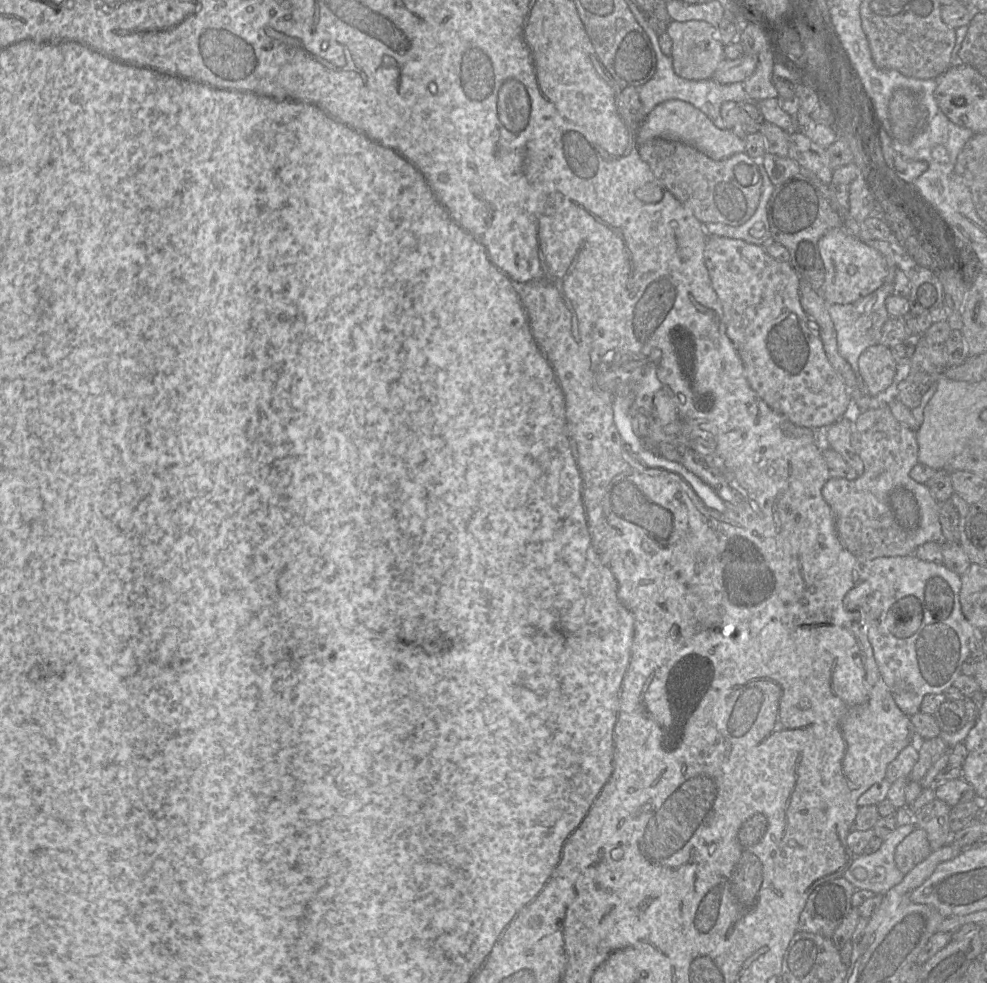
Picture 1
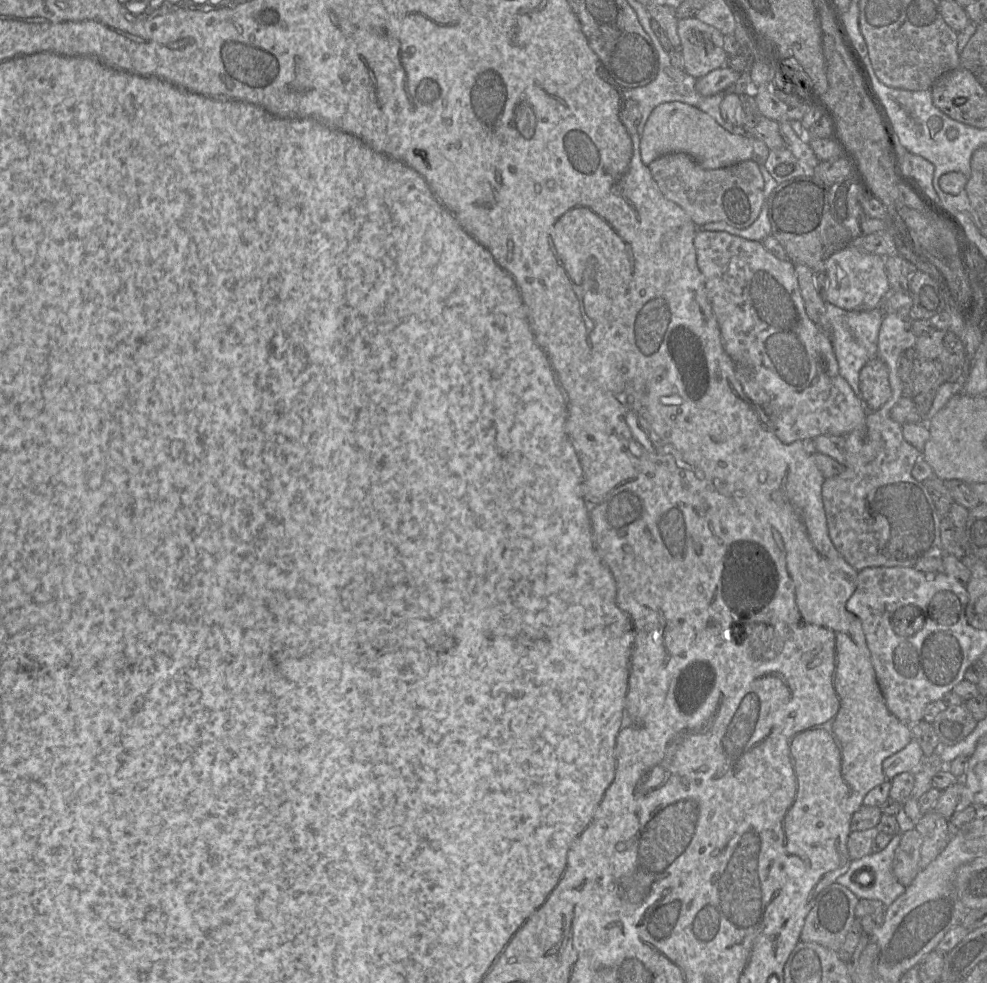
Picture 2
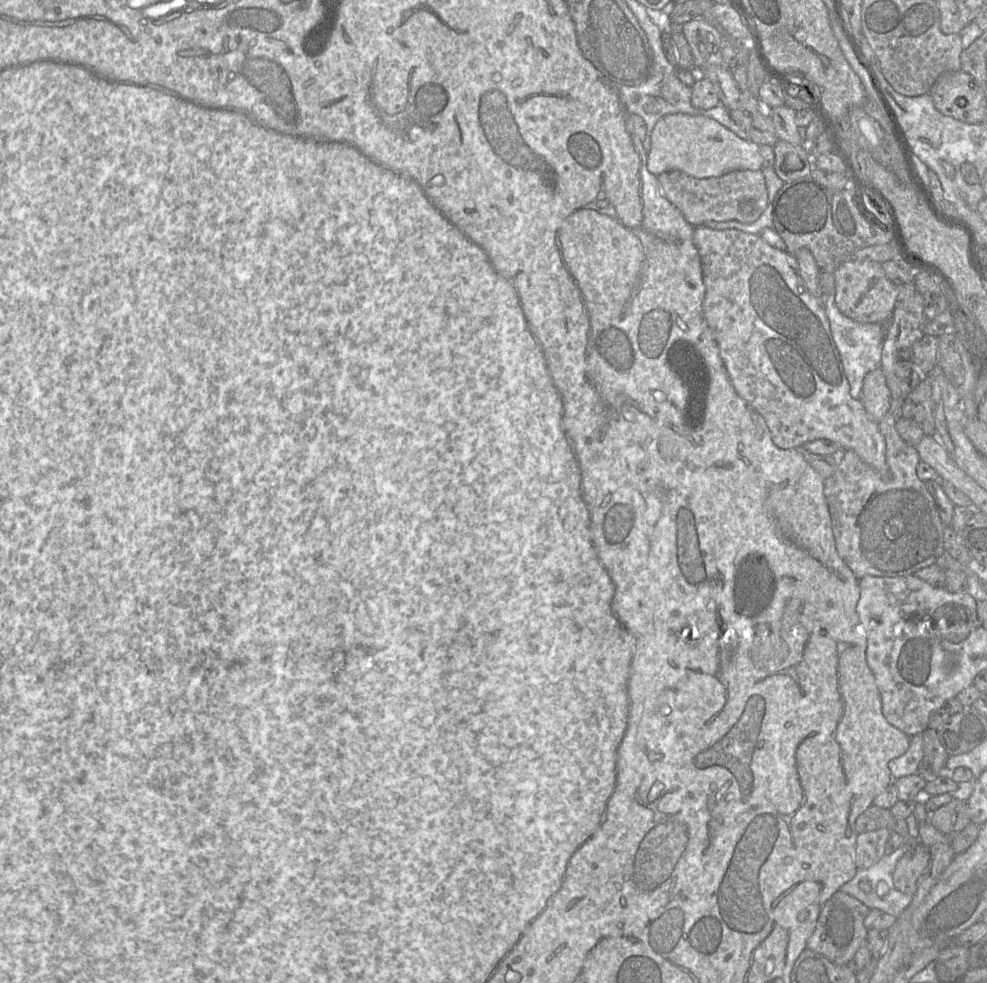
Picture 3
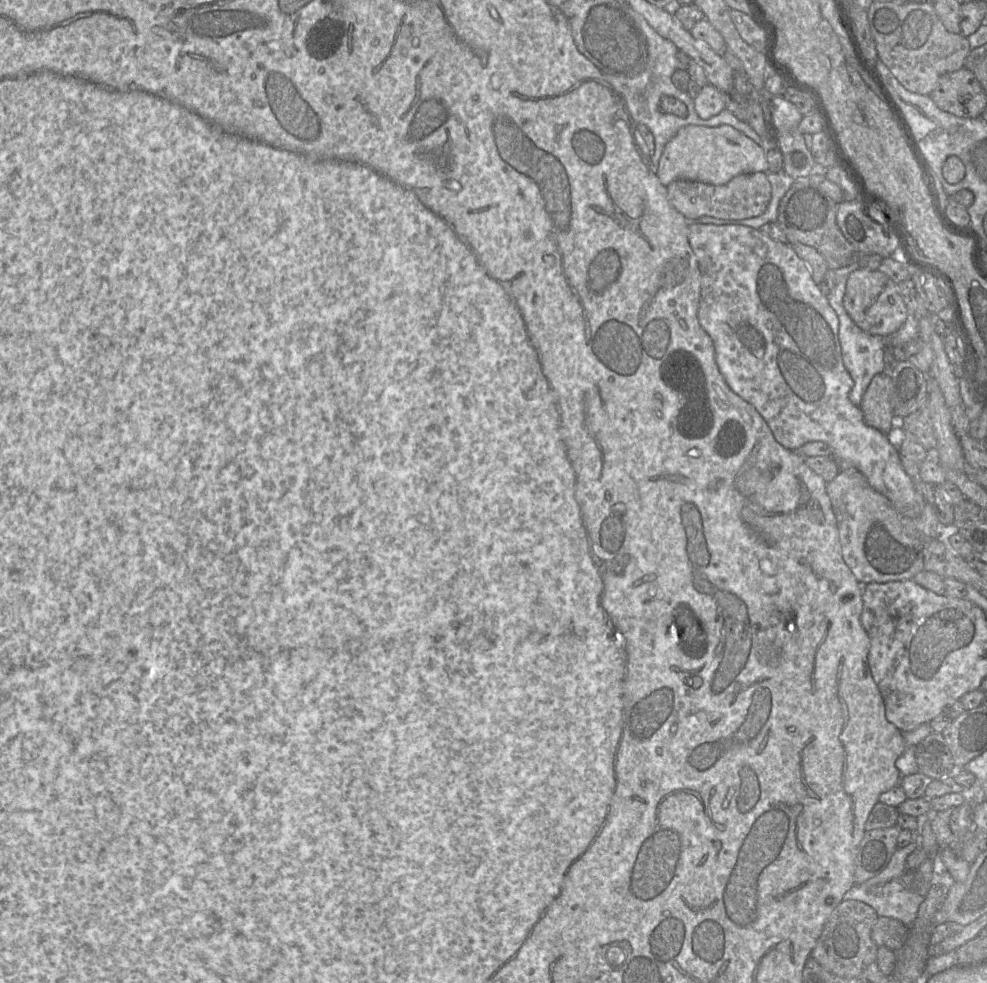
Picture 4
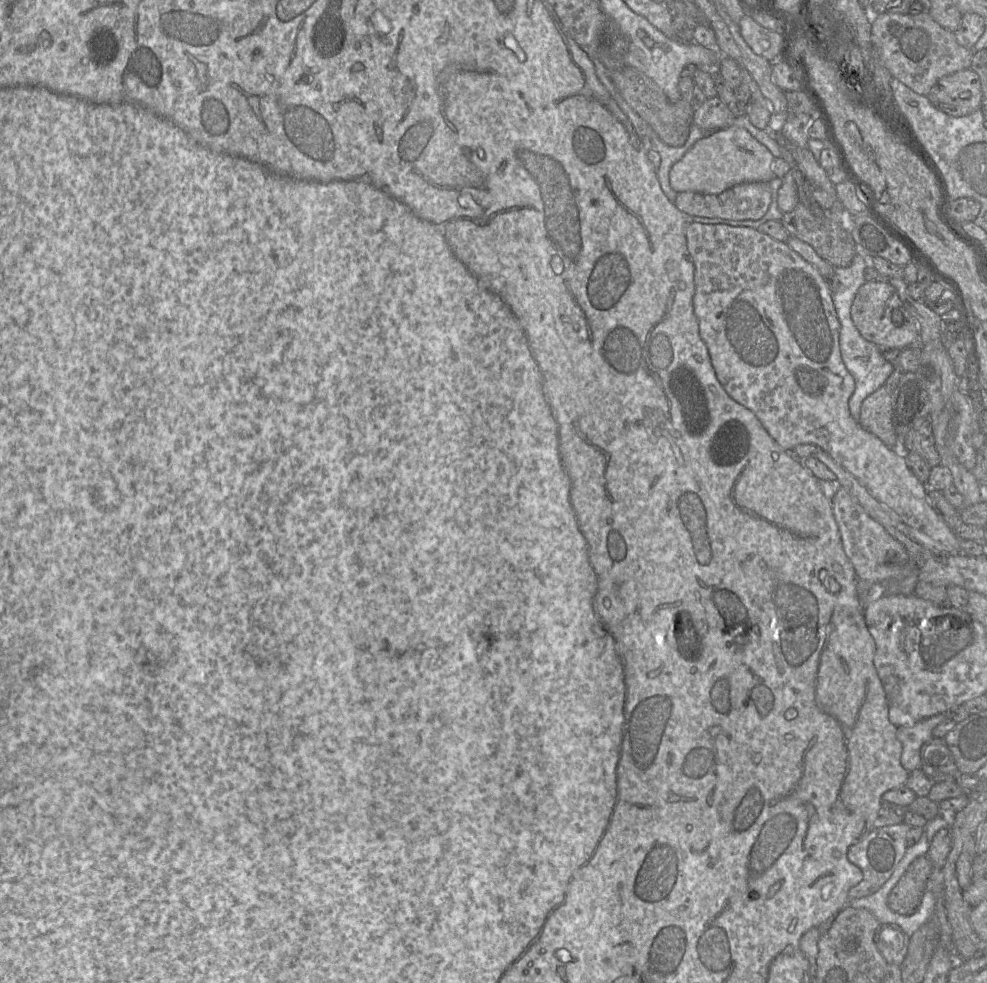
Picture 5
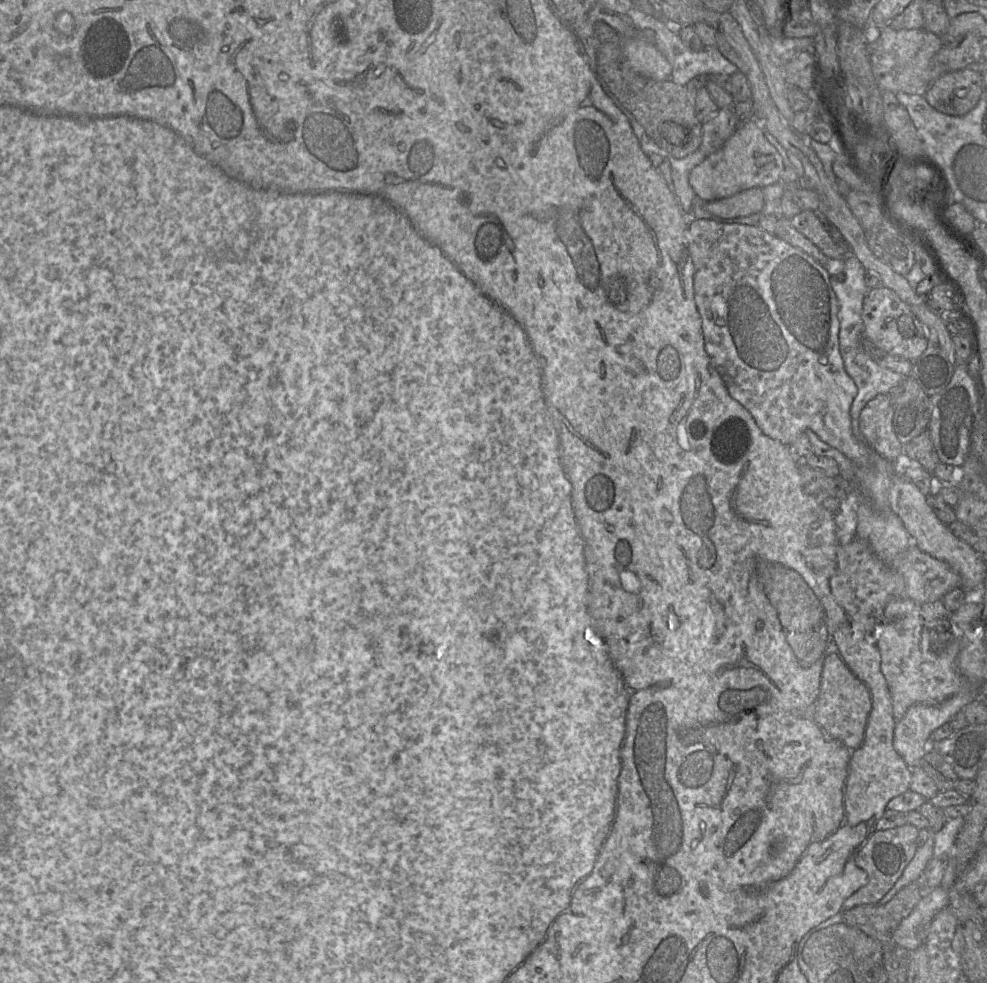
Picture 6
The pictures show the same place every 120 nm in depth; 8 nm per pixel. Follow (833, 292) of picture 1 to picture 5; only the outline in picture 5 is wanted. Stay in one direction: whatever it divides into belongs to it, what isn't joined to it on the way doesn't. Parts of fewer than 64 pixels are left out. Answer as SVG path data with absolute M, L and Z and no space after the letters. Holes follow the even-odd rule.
M887 279L866 281L858 289L851 306L851 318L861 336L880 349L904 349L919 342L917 320L905 309Z

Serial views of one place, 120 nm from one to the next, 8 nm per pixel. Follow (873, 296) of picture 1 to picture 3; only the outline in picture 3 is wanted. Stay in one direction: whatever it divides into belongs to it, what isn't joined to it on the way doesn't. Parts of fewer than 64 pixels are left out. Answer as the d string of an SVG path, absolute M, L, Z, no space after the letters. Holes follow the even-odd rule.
M835 290L824 301L824 308L830 323L830 330L840 354L844 373L850 386L850 395L860 400L865 375L881 367L881 354L884 341L884 324L859 323L842 314L835 304Z

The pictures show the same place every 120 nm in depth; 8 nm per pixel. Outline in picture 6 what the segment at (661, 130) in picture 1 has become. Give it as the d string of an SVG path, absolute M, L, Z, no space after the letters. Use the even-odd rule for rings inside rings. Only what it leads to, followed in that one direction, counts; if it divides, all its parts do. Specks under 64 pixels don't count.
M750 120L738 127L720 149L695 166L689 174L689 184L696 197L703 201L718 200L749 188L779 182L784 164L780 154L766 139L765 131L761 122Z

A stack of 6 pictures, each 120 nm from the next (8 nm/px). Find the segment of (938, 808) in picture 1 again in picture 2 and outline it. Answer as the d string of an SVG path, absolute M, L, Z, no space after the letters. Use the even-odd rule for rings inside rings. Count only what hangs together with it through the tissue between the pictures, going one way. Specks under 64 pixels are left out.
M934 810L923 814L915 824L922 835L920 870L927 867L949 843L948 820Z

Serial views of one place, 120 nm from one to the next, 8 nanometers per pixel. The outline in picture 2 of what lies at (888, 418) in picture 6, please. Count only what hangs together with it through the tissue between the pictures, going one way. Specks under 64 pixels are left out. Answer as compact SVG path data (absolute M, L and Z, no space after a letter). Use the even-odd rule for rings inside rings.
M878 356L861 368L859 383L860 397L868 412L879 410L891 397L888 367Z

